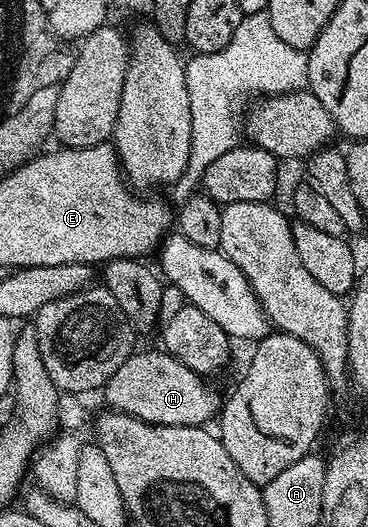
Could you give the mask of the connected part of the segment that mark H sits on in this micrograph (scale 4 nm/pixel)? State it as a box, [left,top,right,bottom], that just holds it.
[103,347,223,427]

